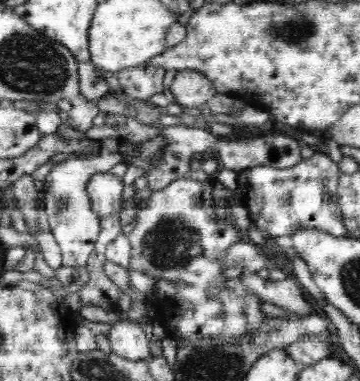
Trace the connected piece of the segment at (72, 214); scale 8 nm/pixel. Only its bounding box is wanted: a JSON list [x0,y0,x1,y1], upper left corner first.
[44,152,124,267]

